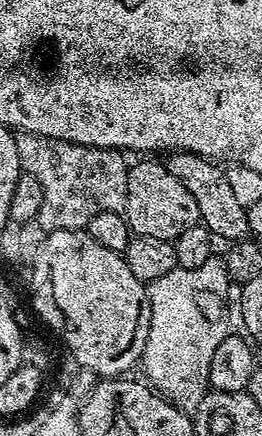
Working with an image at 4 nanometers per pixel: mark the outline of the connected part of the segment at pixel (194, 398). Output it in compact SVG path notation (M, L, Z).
M216 261L204 262L201 266L196 266L193 270L182 270L180 268L167 272L165 276L159 276L154 282L147 286L147 326L149 331L144 331L145 347L139 350L139 362L145 365L144 377L148 385L156 390L162 398L178 406L185 414L192 415L195 408L199 408L205 393L211 389L209 384L209 373L211 372L211 356L215 356L215 348L225 339L227 327L221 318L207 316L203 312L199 300L203 295L203 290L225 292L231 286L231 279L226 273L224 265L215 264Z

